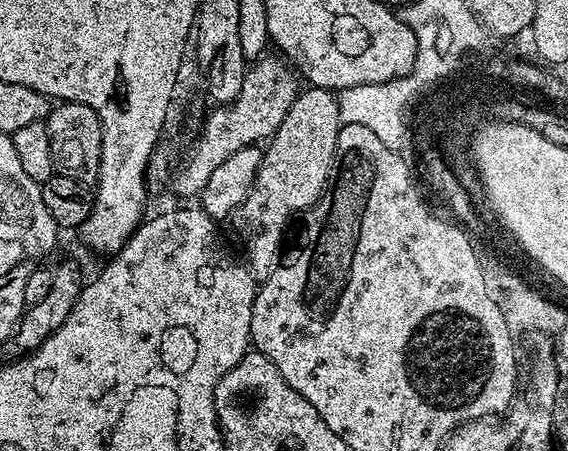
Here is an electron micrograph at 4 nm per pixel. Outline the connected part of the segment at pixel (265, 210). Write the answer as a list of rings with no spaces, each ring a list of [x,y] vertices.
[[[307,87],[295,98],[281,127],[270,137],[249,195],[229,218],[240,239],[247,241],[245,261],[256,278],[269,276],[281,263],[279,248],[291,216],[298,209],[310,209],[327,188],[340,128],[336,94],[330,89]]]

